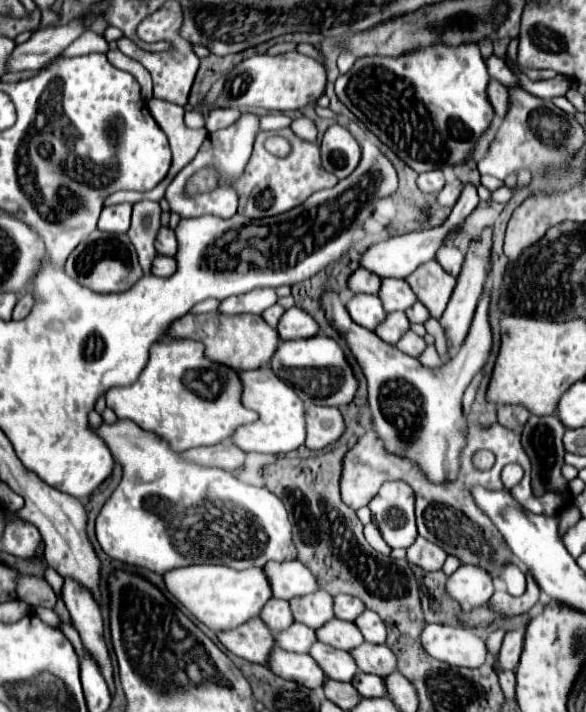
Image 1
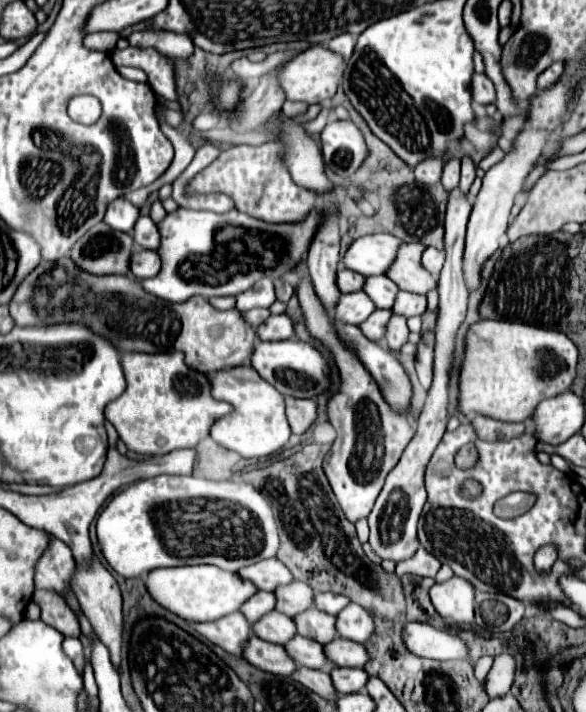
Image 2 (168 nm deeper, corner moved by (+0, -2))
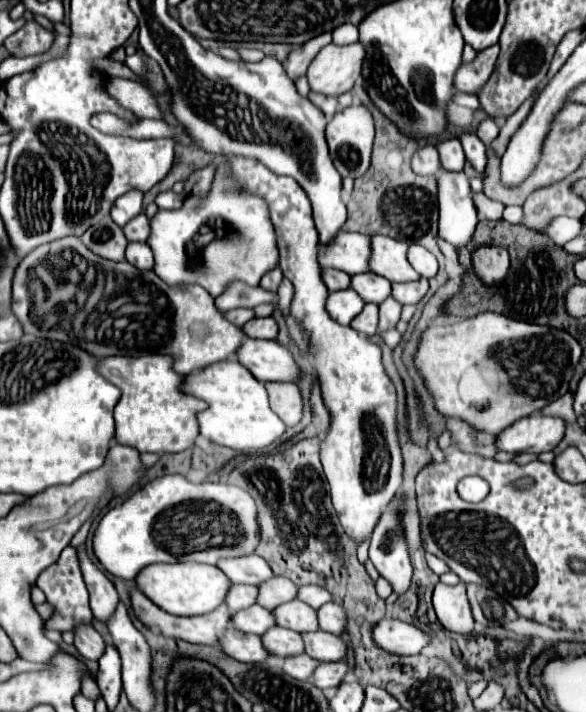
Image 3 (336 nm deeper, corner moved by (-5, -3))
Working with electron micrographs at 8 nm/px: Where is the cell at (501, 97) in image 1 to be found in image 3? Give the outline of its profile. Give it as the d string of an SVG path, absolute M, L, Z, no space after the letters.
M490 46L484 48L476 54L476 58L472 62L462 62L462 66L456 72L456 80L454 80L454 88L458 92L468 92L468 94L476 94L486 80L490 78L492 70L494 70L500 46Z

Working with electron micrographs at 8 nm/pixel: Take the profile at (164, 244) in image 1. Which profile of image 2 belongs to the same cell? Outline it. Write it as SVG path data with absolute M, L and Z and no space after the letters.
M139 217L139 223L135 223L133 239L141 249L157 251L161 245L161 235L157 225L151 221L151 217Z

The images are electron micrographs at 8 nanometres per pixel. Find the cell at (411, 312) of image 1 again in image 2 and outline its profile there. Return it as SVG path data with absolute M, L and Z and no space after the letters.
M399 291L395 305L393 305L393 313L403 315L403 317L415 317L415 315L423 315L425 307L427 307L427 297Z

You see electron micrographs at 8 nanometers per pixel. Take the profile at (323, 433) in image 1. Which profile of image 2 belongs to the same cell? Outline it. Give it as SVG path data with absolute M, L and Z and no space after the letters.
M287 399L287 419L295 435L305 435L317 421L317 403L311 399Z

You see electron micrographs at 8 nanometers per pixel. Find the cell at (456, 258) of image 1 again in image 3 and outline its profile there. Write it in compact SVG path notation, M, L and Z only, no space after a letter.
M410 244L410 248L408 248L408 262L412 264L412 268L416 268L416 272L420 272L420 276L424 276L424 278L432 278L432 276L436 276L436 272L438 272L438 262L436 262L436 258L428 252L428 250L424 250L420 244Z

